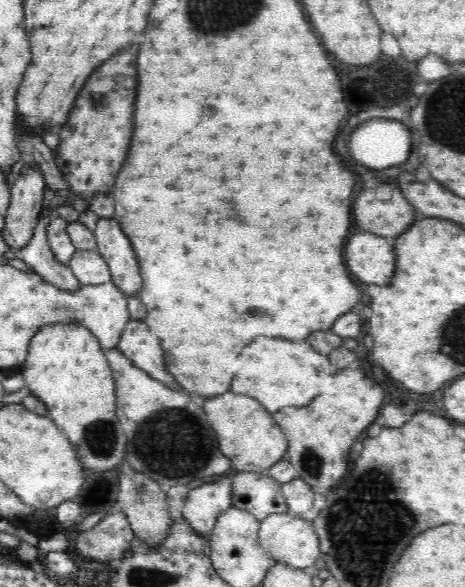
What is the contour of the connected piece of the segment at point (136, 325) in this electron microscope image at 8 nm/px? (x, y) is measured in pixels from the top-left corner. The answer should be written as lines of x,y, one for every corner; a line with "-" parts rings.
129,318
122,328
118,343
121,353
153,379
181,392
181,387
178,387
172,377
166,373
165,358
163,358
159,337
149,331
145,321

